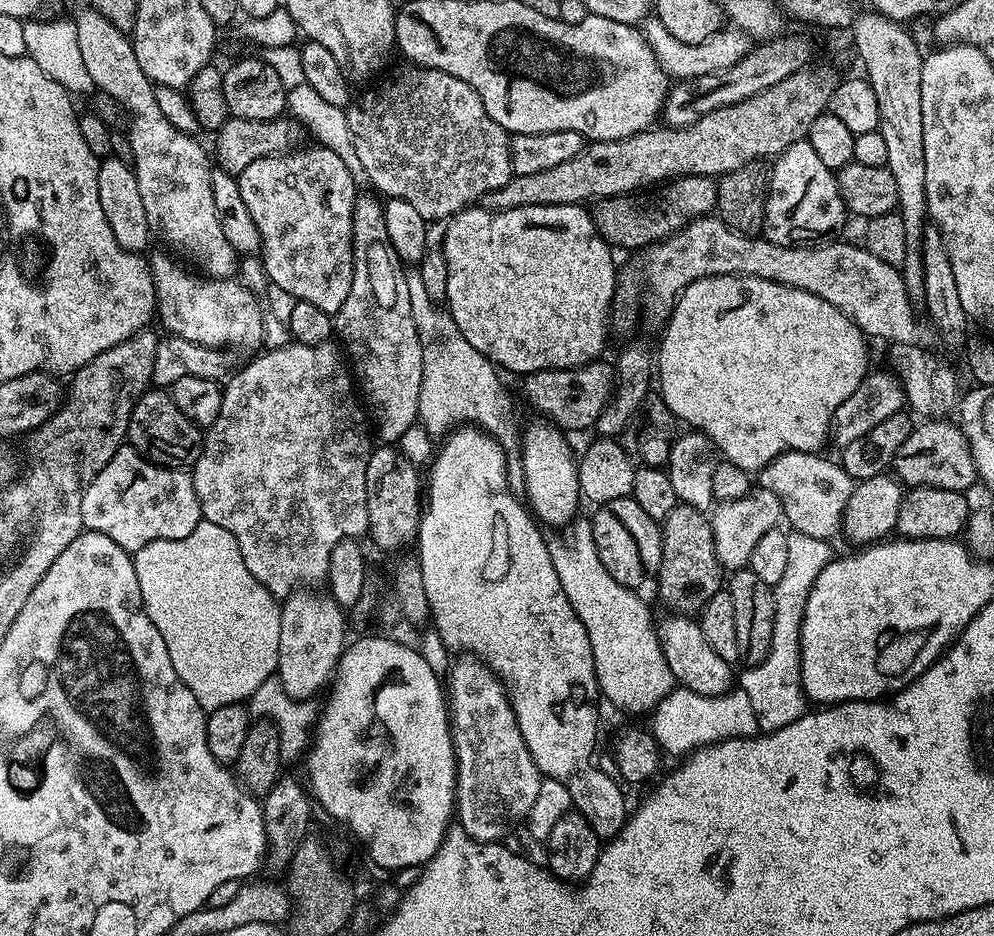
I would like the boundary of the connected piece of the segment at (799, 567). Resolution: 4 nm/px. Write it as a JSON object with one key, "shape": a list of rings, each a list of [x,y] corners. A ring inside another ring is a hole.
{"shape":[[[789,531],[786,542],[786,570],[782,574],[782,579],[774,585],[774,595],[776,605],[774,606],[774,634],[770,642],[768,656],[760,664],[753,664],[743,669],[744,673],[739,673],[739,691],[750,698],[750,706],[754,709],[754,718],[758,718],[760,732],[767,734],[774,730],[782,730],[790,722],[794,722],[798,717],[803,716],[806,711],[804,705],[804,688],[800,685],[800,672],[802,676],[802,629],[804,626],[804,607],[808,605],[808,599],[812,597],[812,587],[816,584],[818,574],[826,570],[826,566],[834,558],[832,544],[822,538],[810,538],[810,534]]]}

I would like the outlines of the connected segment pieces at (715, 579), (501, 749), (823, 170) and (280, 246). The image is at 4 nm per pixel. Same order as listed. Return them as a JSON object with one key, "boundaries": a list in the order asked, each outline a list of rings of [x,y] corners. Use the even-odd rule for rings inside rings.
{"boundaries":[[[[677,503],[670,514],[662,521],[662,562],[660,563],[660,596],[669,604],[671,611],[676,614],[696,614],[704,607],[716,592],[721,591],[726,580],[726,572],[714,550],[714,534],[712,521],[701,509],[691,508],[688,504]]],[[[460,654],[448,668],[446,676],[446,703],[452,726],[452,745],[456,751],[456,811],[459,827],[472,840],[481,844],[503,841],[512,828],[527,821],[531,807],[538,799],[542,774],[526,746],[518,718],[508,699],[508,689],[493,672],[487,660],[471,654]]],[[[807,138],[786,146],[773,164],[772,177],[766,180],[763,239],[782,246],[812,246],[843,226],[846,209],[833,169],[818,159]]],[[[323,146],[308,148],[301,156],[292,156],[293,154],[277,154],[266,156],[263,160],[255,160],[246,170],[238,173],[240,181],[240,193],[242,202],[246,202],[246,210],[250,210],[250,218],[254,218],[254,226],[258,226],[260,235],[259,259],[263,261],[264,273],[267,279],[273,284],[282,286],[287,293],[292,294],[296,300],[305,300],[314,302],[320,310],[326,310],[330,314],[335,314],[346,302],[346,294],[350,294],[350,282],[354,282],[354,262],[352,261],[352,214],[356,205],[358,195],[358,181],[351,176],[350,171],[346,170],[346,162],[334,154],[334,150]]]]}

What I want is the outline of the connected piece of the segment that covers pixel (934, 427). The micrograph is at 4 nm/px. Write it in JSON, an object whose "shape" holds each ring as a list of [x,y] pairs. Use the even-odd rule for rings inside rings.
{"shape":[[[928,418],[917,423],[911,434],[902,442],[894,461],[894,475],[908,488],[941,488],[967,493],[972,483],[977,483],[976,463],[963,428],[947,424],[944,418]]]}

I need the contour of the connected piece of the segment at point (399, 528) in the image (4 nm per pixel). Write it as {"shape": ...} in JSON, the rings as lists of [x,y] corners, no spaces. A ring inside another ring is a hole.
{"shape":[[[396,446],[373,447],[366,466],[367,535],[380,548],[392,552],[417,539],[422,515],[422,476],[416,473],[412,460]]]}

